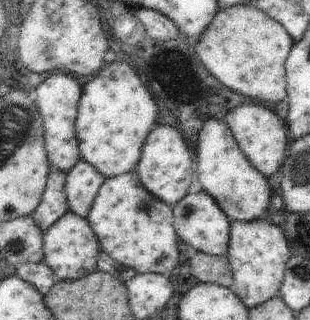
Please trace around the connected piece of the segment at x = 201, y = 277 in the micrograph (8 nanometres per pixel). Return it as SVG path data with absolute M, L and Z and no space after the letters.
M197 252L189 259L191 274L199 282L210 282L229 288L233 282L233 271L227 256L215 256Z

